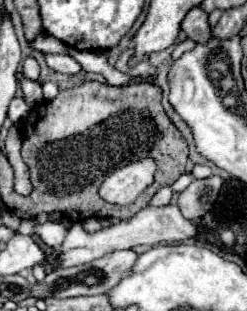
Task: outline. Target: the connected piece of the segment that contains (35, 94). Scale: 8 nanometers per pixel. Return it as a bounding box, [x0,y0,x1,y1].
[16,72,44,107]

